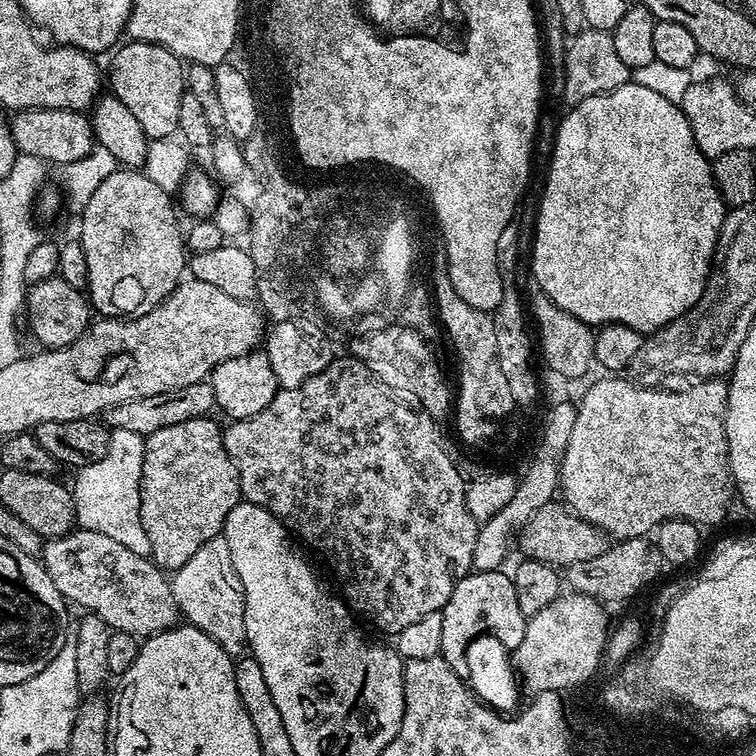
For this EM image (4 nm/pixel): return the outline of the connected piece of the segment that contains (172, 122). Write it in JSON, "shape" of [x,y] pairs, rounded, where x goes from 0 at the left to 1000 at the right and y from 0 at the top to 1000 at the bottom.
{"shape":[[[192,53],[160,57],[147,74],[147,126],[159,132],[177,156],[183,156],[197,187],[231,181],[238,167],[235,146],[241,142],[246,120],[246,90],[238,75],[214,58],[200,58]]]}

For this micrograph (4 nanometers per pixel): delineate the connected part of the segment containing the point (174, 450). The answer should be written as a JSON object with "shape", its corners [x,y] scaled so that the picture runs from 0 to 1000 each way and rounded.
{"shape":[[[257,550],[251,556],[230,558],[230,563],[214,563],[214,569],[204,569],[192,581],[185,630],[185,684],[193,712],[198,712],[198,739],[218,758],[226,759],[246,749],[246,742],[262,729],[262,722],[292,708],[299,680],[317,660],[317,626],[296,594],[292,562],[286,562],[280,553]]]}

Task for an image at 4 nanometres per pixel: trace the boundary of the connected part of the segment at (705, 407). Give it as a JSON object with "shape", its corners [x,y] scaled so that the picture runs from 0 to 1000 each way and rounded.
{"shape":[[[825,500],[799,501],[804,503],[788,503],[774,516],[767,540],[765,534],[759,545],[759,569],[754,569],[754,585],[741,618],[745,665],[816,716],[856,710],[878,688],[914,688],[922,696],[955,692],[968,661],[971,667],[958,567],[963,503],[937,500],[901,519],[872,519],[820,503]]]}

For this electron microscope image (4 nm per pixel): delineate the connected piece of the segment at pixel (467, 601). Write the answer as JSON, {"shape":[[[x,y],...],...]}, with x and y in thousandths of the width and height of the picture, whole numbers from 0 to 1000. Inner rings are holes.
{"shape":[[[667,754],[655,757],[623,755],[611,763],[595,796],[585,807],[585,854],[582,868],[606,890],[615,888],[618,856],[635,840],[653,840],[671,854],[684,854],[693,843],[696,817],[685,802],[676,761]]]}

